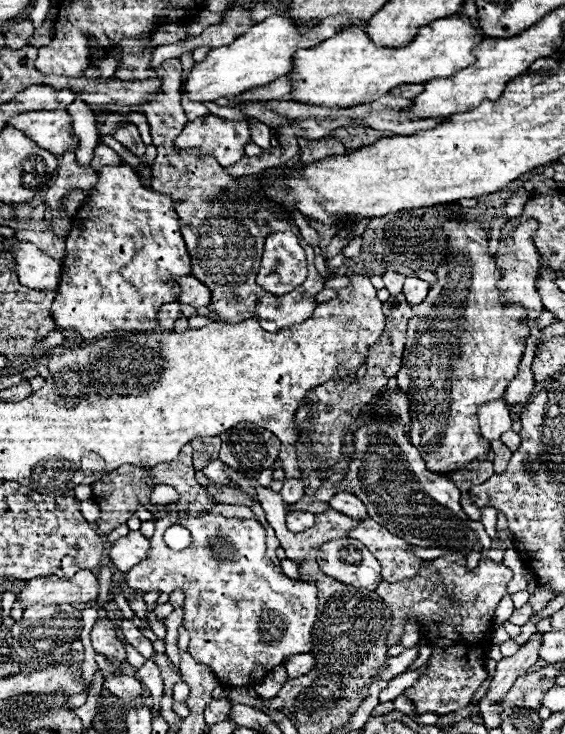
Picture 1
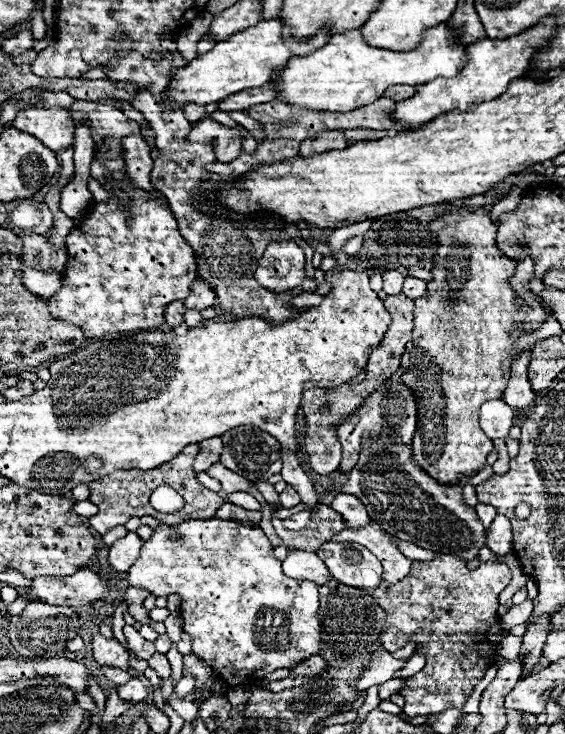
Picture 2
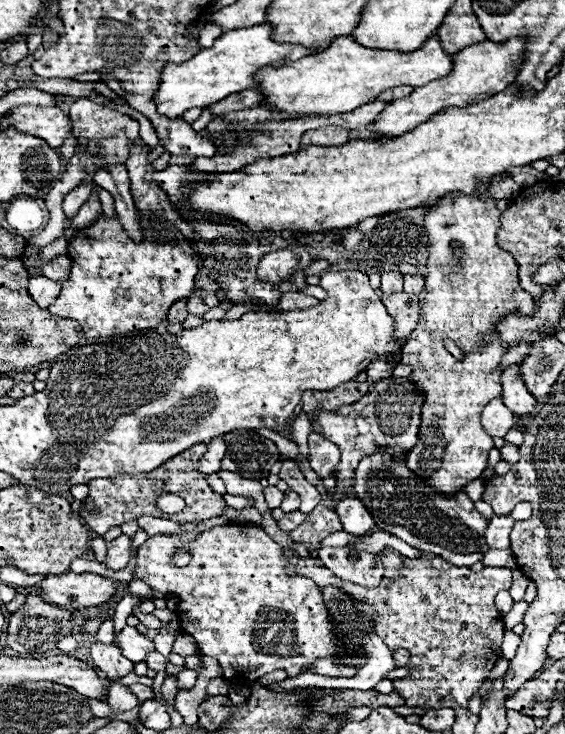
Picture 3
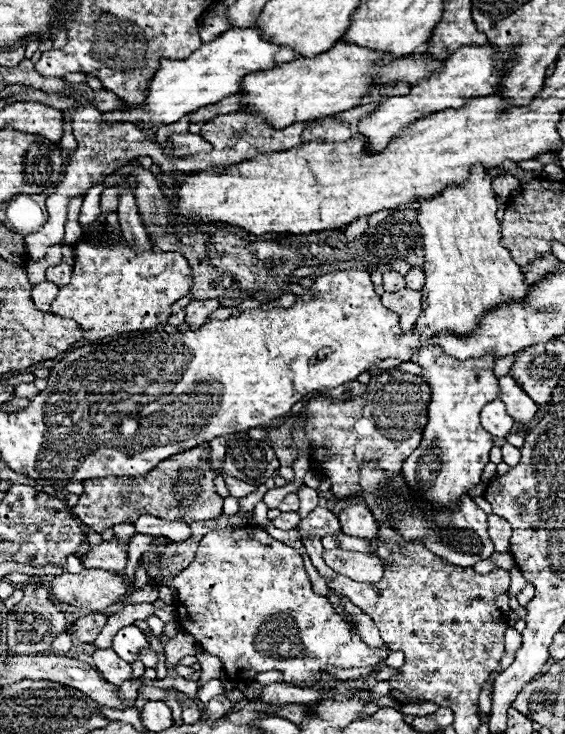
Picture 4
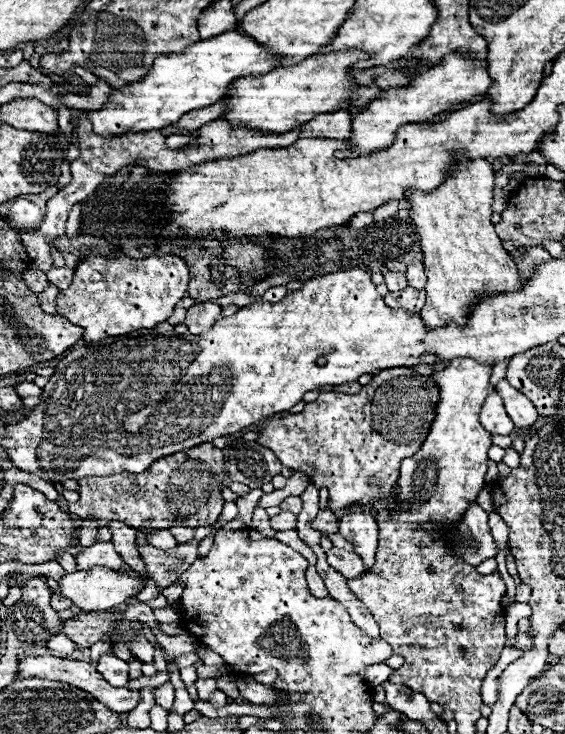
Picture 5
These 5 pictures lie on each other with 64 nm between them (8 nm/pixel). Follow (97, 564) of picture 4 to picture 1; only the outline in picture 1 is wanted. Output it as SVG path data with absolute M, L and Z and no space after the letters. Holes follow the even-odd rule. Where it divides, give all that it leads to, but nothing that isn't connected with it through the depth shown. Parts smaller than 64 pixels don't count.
M132 530L128 536L114 542L110 550L110 558L114 566L122 572L128 572L134 564L140 564L150 552L150 540L142 536L140 530Z

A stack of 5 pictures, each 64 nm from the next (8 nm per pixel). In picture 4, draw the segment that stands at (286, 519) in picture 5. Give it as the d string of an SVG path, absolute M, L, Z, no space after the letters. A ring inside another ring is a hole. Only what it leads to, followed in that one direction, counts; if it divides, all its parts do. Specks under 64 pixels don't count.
M282 512L278 518L274 518L274 526L280 530L294 530L300 524L298 512Z

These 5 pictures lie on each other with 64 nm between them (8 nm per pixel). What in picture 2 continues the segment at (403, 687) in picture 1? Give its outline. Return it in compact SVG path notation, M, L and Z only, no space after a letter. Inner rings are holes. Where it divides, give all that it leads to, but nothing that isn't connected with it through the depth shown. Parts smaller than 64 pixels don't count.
M392 678L380 686L380 698L388 700L392 694L400 692L400 686L404 686L404 678Z

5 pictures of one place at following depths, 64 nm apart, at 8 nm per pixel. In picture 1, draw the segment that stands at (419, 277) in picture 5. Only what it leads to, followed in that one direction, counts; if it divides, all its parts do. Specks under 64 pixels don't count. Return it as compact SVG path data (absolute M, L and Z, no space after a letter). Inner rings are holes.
M408 276L404 282L404 296L406 296L408 304L412 304L412 306L418 304L428 294L428 288L430 288L430 284L426 284L424 280Z

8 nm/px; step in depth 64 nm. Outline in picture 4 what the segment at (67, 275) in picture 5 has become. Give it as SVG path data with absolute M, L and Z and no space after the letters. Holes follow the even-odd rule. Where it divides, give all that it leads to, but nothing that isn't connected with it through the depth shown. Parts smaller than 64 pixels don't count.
M60 262L58 266L52 266L46 270L46 280L52 280L58 286L64 286L66 282L70 282L70 274L72 274L72 266L66 262Z

